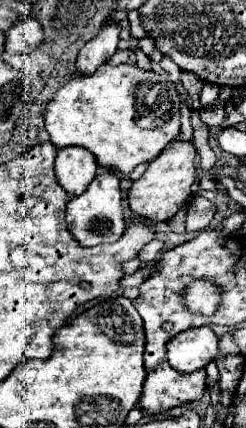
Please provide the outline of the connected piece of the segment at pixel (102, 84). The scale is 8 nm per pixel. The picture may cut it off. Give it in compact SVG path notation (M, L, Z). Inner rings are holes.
M101 65L93 75L81 77L73 75L69 83L65 83L53 97L53 101L47 103L45 113L45 129L51 137L51 143L57 149L63 147L83 147L91 151L97 159L97 165L113 171L121 177L127 177L139 163L153 161L169 143L173 143L179 135L179 93L171 81L167 81L165 75L159 75L155 71L143 71L137 65Z

